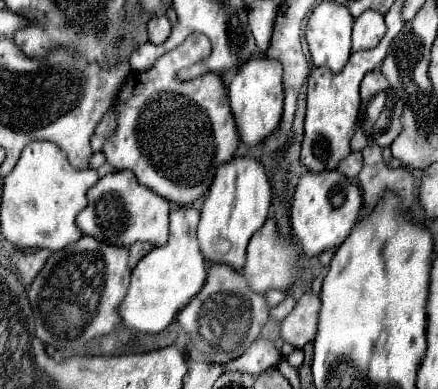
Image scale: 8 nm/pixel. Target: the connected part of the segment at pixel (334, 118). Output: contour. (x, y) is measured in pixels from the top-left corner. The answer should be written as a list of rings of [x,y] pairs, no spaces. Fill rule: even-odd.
[[[383,39],[379,47],[351,53],[341,73],[331,73],[327,67],[313,67],[307,81],[307,117],[305,117],[305,139],[301,147],[301,161],[309,171],[335,169],[337,163],[349,155],[351,137],[359,115],[359,83],[365,73],[381,65],[387,55],[389,43]]]

